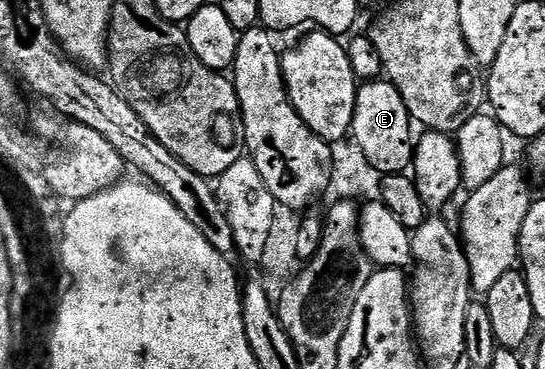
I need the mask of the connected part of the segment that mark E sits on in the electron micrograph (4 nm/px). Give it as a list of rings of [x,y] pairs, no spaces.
[[[369,80],[358,85],[351,138],[360,146],[370,166],[381,176],[404,174],[412,167],[415,149],[415,133],[412,129],[414,127],[407,112],[407,104],[403,104],[403,96],[399,96],[392,82]]]

